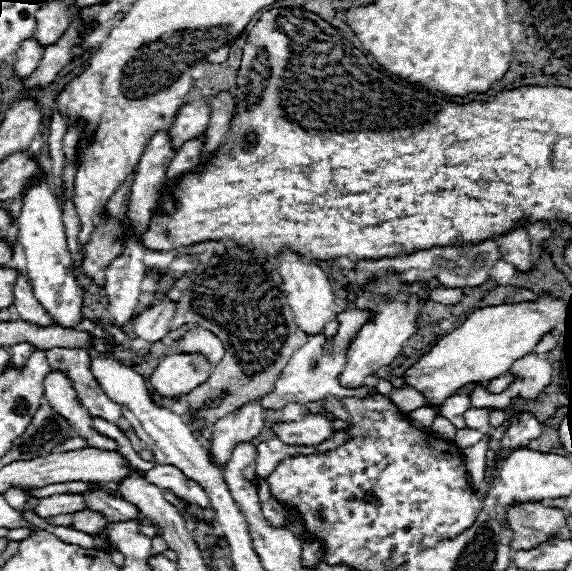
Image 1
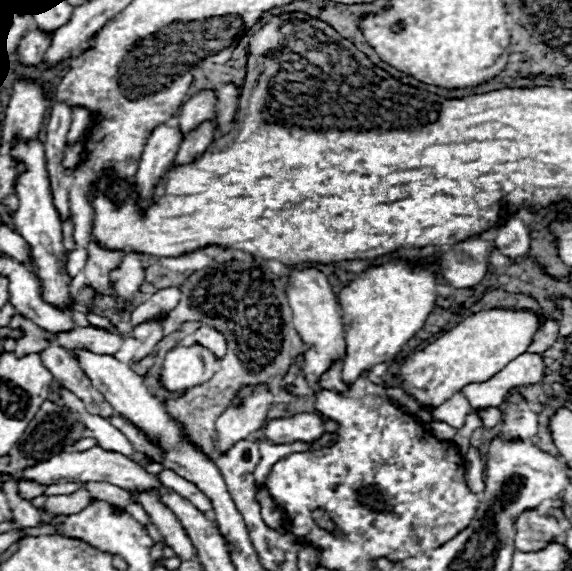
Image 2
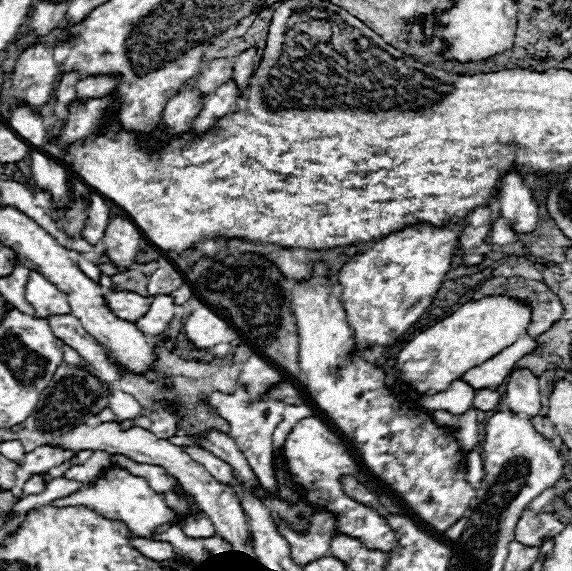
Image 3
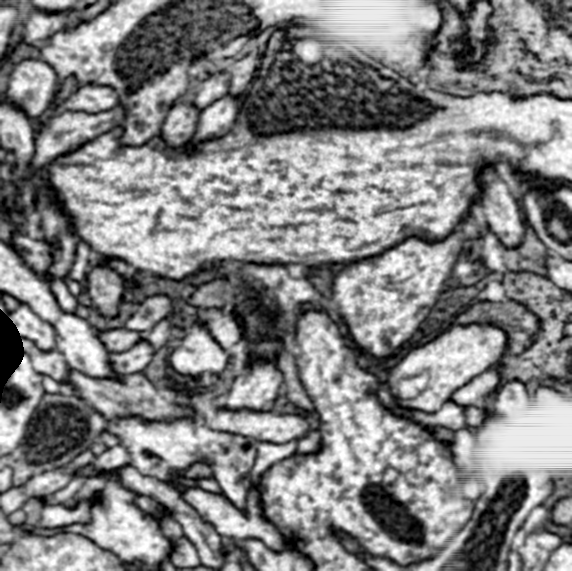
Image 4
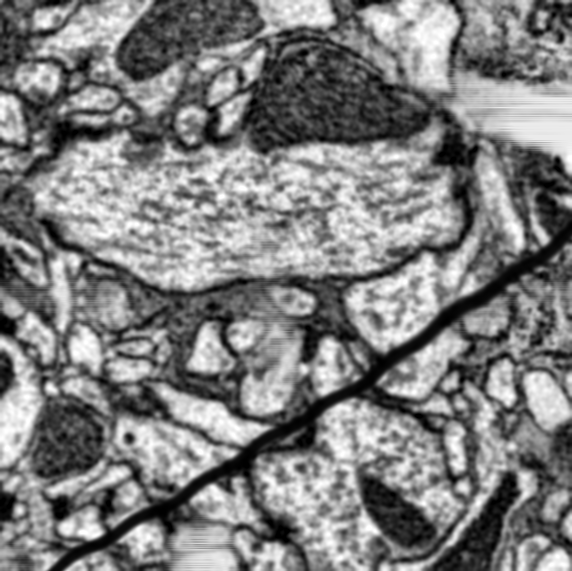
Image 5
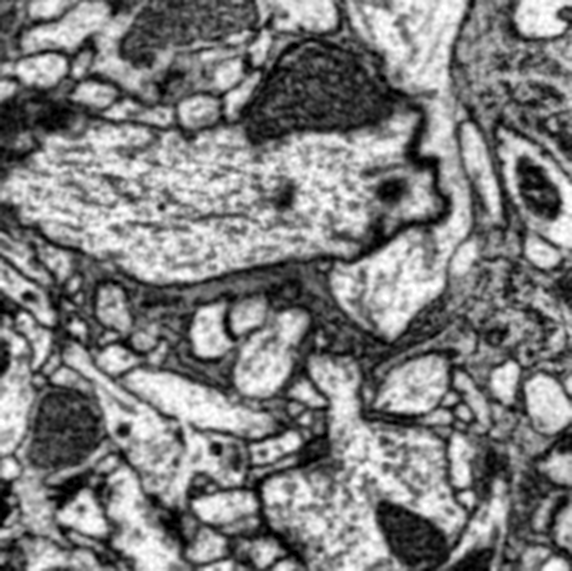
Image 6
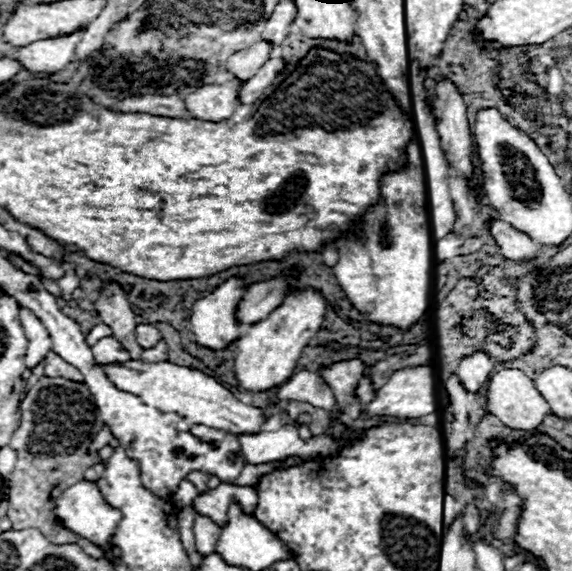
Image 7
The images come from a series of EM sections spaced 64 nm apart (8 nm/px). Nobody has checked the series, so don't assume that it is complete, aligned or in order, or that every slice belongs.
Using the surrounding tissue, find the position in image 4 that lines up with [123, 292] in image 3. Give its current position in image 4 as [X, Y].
[105, 327]

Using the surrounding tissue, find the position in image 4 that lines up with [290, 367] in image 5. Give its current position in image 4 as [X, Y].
[282, 355]

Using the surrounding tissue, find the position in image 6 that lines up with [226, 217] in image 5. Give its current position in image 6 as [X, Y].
[218, 205]

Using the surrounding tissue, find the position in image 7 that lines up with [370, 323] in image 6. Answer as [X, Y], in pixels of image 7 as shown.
[382, 321]

